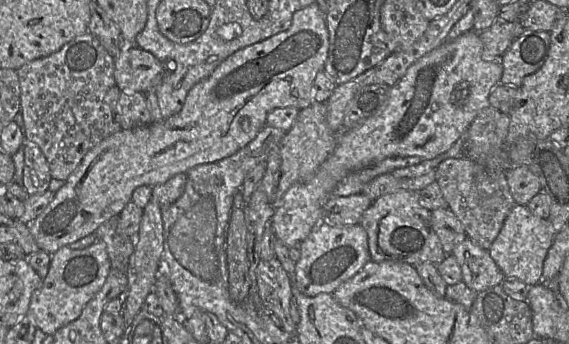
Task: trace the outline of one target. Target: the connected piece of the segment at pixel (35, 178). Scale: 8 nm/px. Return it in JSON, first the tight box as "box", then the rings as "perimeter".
{"box":[22,143,52,196],"perimeter":[[[25,143],[22,186],[29,196],[45,192],[52,179],[49,165],[41,149],[33,143]]]}

